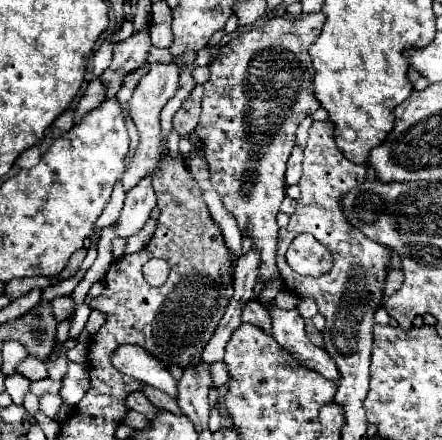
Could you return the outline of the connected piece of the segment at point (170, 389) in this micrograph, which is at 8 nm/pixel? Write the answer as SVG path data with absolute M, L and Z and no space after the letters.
M120 345L118 349L114 349L112 365L120 373L130 375L138 381L144 381L144 383L168 393L170 397L178 395L174 377L166 371L166 367L156 357L146 353L146 349L142 349L140 345Z

